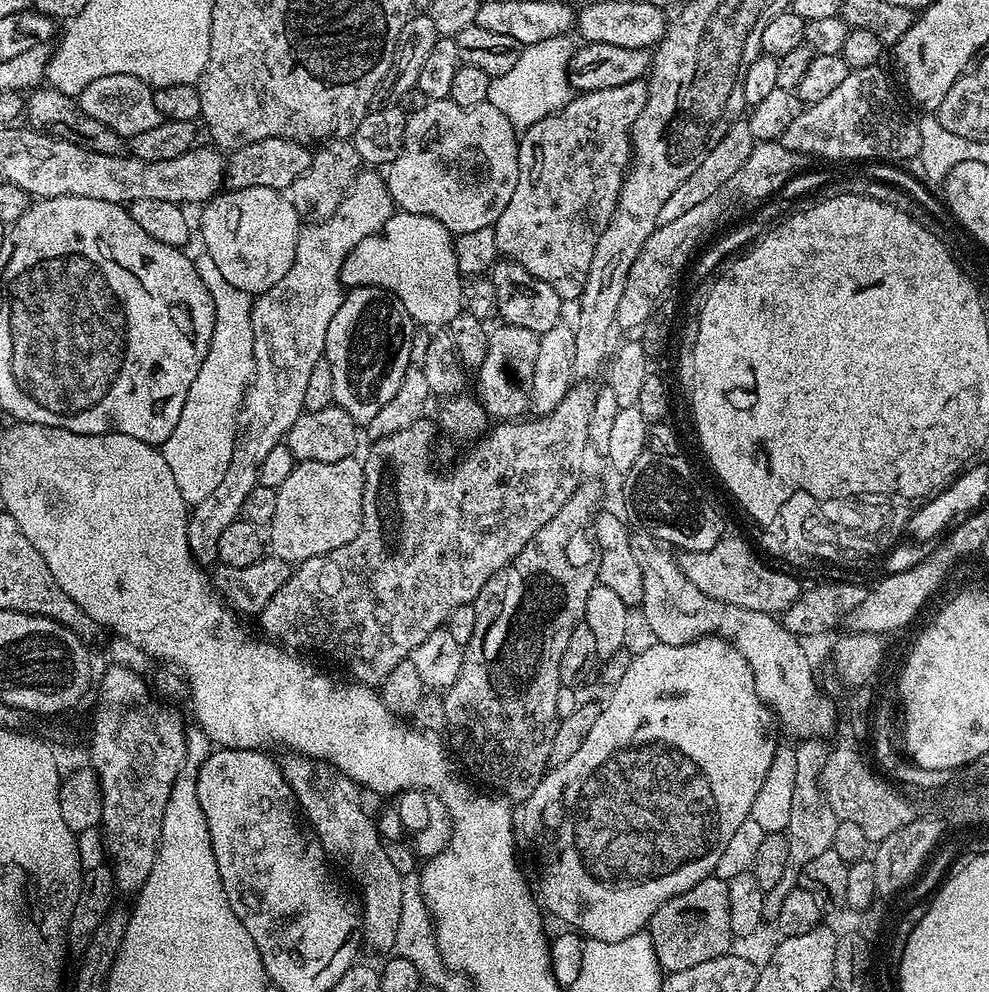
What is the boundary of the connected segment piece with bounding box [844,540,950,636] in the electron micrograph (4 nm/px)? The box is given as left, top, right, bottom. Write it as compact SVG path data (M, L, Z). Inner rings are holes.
M940 540L935 543L933 551L920 563L909 570L896 572L865 591L859 604L855 605L844 622L855 633L882 636L884 632L892 632L908 625L927 602L928 598L939 588L943 580L949 577L944 568L944 552L947 541Z

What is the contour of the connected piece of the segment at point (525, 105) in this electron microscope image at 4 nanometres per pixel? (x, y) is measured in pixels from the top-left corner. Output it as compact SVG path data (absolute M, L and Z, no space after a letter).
M567 35L546 38L546 42L529 44L506 74L492 78L487 103L497 108L501 116L510 118L512 127L523 130L542 118L563 108L570 99L568 63L572 60L574 44Z

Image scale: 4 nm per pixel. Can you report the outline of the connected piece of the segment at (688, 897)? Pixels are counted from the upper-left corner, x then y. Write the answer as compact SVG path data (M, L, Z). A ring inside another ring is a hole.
M716 875L706 877L702 882L690 886L682 894L667 900L652 916L646 931L653 939L654 952L665 973L678 970L690 970L690 966L699 966L702 962L710 962L710 958L729 955L733 951L734 937L730 930L730 890L728 881L720 880Z

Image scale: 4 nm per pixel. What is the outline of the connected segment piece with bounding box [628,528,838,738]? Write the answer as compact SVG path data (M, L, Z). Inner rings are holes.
M629 531L630 554L637 559L643 574L643 602L640 611L644 622L659 644L677 648L692 644L704 636L717 636L736 646L743 663L754 674L754 690L776 714L783 728L796 738L829 737L837 727L838 712L818 692L812 664L800 646L801 641L773 614L748 610L733 603L719 602L702 593L680 569L679 561L660 542L644 532Z

